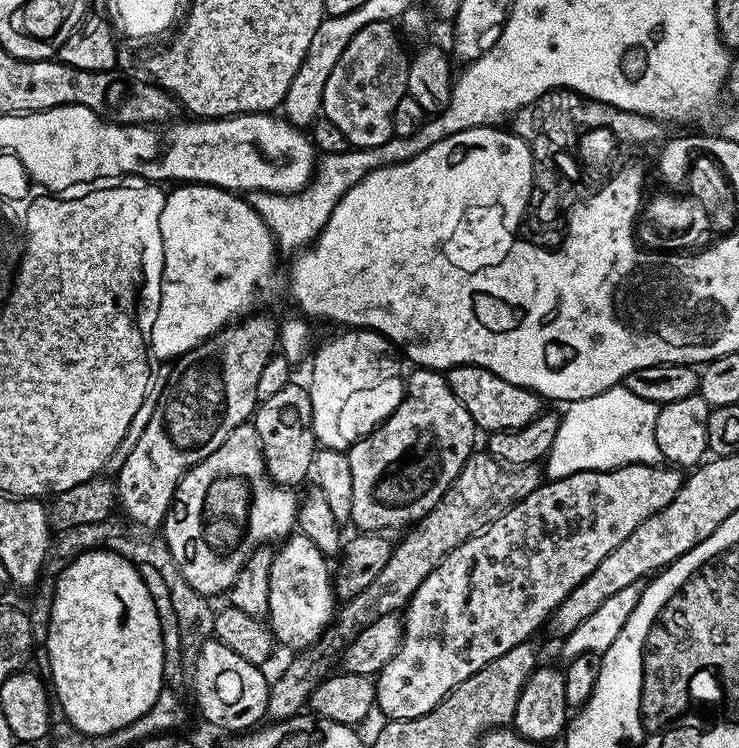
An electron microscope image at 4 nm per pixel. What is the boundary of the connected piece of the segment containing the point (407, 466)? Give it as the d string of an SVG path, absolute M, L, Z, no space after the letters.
M417 367L415 371L412 377L407 377L402 403L371 434L347 449L350 478L354 480L351 523L365 532L393 530L399 524L408 526L427 514L477 447L477 426L466 414L466 406L454 398L447 379L431 368Z

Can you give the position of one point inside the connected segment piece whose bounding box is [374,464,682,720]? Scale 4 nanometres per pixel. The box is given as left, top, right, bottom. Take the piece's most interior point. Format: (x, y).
(486, 596)

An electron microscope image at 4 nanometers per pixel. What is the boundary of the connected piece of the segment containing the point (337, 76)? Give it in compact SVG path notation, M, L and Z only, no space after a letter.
M375 20L351 33L348 45L340 52L336 65L328 72L324 80L324 96L322 95L323 119L334 122L338 130L347 138L352 148L373 148L382 146L392 135L392 115L394 106L402 102L408 90L408 62L409 53L404 53L400 45L401 33L386 20Z

